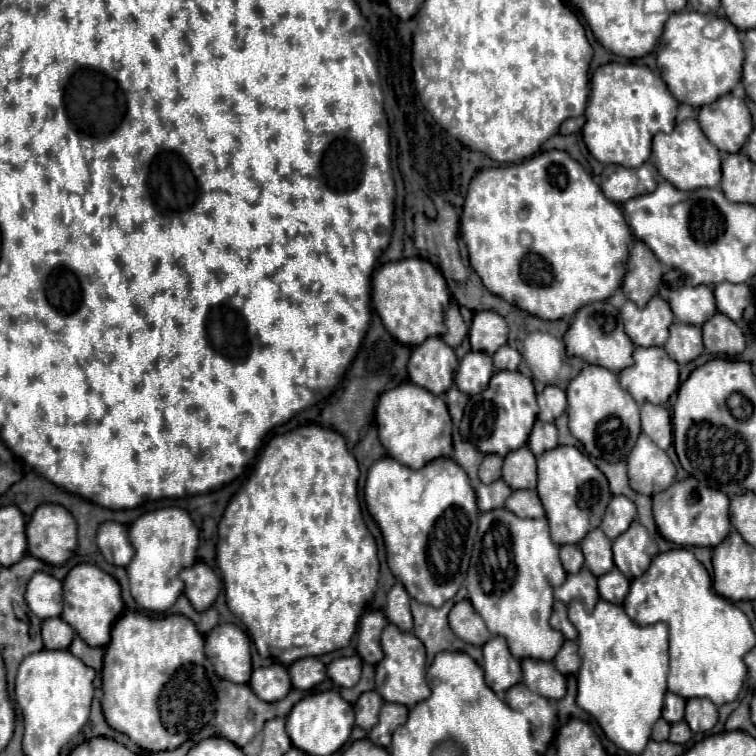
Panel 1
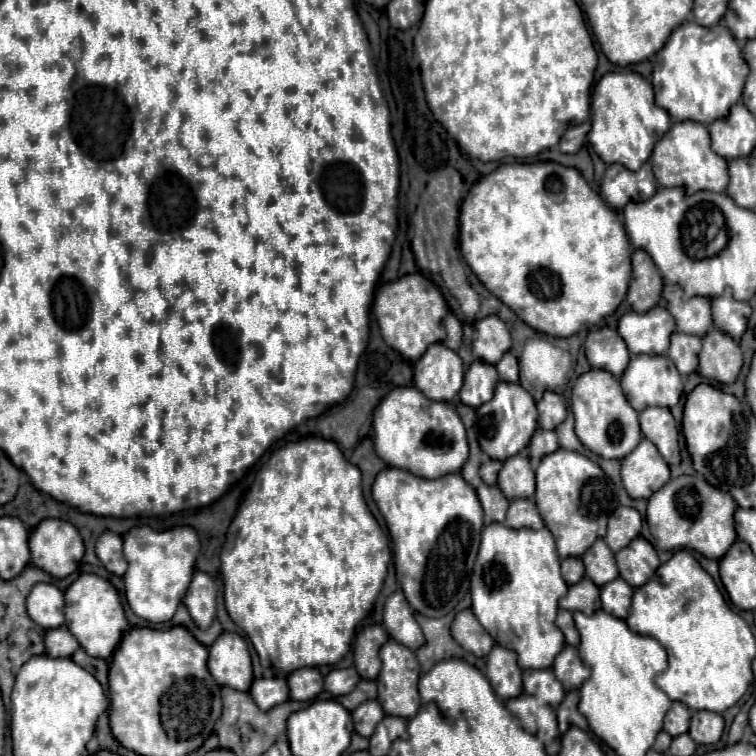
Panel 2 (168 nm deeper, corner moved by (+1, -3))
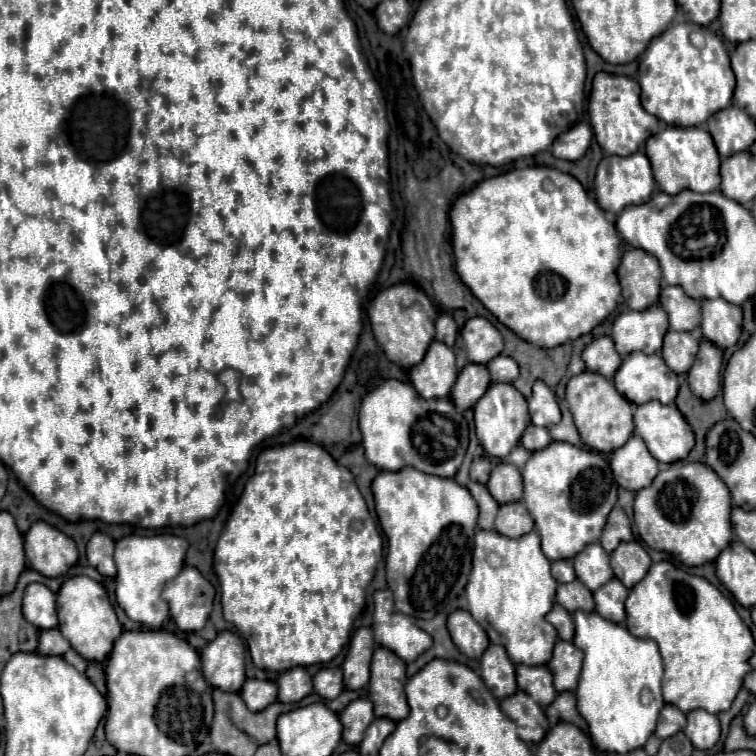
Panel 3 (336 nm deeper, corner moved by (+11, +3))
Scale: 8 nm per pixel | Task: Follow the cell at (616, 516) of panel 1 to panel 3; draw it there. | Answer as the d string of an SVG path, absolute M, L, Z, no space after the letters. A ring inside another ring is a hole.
M614 507L602 529L602 537L600 537L602 547L608 553L612 553L612 549L616 549L616 545L620 545L622 541L632 541L632 539L634 537L632 537L630 519L628 519L626 511L622 507Z

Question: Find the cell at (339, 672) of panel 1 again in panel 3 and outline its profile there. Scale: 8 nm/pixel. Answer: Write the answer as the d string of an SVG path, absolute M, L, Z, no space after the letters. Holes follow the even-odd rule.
M326 667L314 675L314 691L322 699L334 699L340 695L342 689L344 689L344 679L340 667Z

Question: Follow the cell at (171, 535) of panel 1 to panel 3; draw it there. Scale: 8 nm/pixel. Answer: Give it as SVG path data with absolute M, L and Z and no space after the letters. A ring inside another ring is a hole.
M126 535L116 541L114 561L118 567L116 575L116 599L132 621L142 623L150 629L160 629L168 619L168 603L162 599L166 583L180 573L184 567L184 555L188 541L176 535Z

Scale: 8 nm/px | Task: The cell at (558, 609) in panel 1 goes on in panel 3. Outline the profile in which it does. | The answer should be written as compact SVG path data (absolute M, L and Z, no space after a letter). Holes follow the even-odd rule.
M556 605L546 613L546 621L550 621L556 631L558 631L558 637L562 641L572 641L572 633L574 633L574 625L572 625L572 615L562 607L562 605Z

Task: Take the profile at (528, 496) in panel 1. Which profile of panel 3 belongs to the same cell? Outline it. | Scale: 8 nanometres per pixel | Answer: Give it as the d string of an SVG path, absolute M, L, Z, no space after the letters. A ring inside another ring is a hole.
M522 501L500 505L498 517L496 517L498 533L504 533L506 537L520 537L520 533L528 533L532 529L534 529L534 521Z

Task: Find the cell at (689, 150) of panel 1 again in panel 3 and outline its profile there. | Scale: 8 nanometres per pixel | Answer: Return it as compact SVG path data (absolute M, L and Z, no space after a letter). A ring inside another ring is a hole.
M670 125L664 131L652 135L646 141L646 155L652 165L658 189L664 193L678 193L680 189L692 189L696 193L716 191L720 187L720 157L712 145L712 137L700 125L696 127L676 127Z

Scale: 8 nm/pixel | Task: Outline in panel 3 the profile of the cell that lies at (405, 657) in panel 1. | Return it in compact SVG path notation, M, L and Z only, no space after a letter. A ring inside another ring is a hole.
M376 647L368 683L368 699L374 705L376 717L400 721L408 715L410 709L404 697L406 681L406 663L394 651Z

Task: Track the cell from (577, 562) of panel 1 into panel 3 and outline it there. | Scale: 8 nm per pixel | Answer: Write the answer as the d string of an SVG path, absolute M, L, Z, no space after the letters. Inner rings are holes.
M570 559L554 561L554 563L552 563L552 577L554 577L558 583L574 581L576 575L574 575L574 565L572 565L572 561L570 561Z

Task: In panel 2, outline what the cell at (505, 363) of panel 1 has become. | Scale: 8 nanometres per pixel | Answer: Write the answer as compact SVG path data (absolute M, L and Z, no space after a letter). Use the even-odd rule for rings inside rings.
M506 353L498 363L496 363L500 381L506 383L518 383L518 359L512 353Z

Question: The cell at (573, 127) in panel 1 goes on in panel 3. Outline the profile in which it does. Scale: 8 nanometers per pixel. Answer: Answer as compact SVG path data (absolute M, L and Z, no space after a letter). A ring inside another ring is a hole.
M580 121L568 131L560 133L560 137L556 137L552 145L552 155L566 161L578 161L586 153L590 139L592 139L590 127L584 121Z

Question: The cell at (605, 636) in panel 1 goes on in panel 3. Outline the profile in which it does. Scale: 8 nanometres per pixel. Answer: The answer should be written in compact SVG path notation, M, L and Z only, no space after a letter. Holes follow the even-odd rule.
M596 611L574 615L574 645L584 653L578 677L576 707L590 727L590 737L600 751L626 755L640 749L656 729L656 719L664 707L662 699L662 659L652 639L642 639L620 623L600 617Z

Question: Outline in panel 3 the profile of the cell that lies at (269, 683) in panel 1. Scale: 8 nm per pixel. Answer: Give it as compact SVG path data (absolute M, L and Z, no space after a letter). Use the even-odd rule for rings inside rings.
M248 679L244 683L244 689L240 691L240 695L244 697L244 703L248 705L248 709L252 709L252 711L260 711L278 699L276 683L262 681L262 679Z

